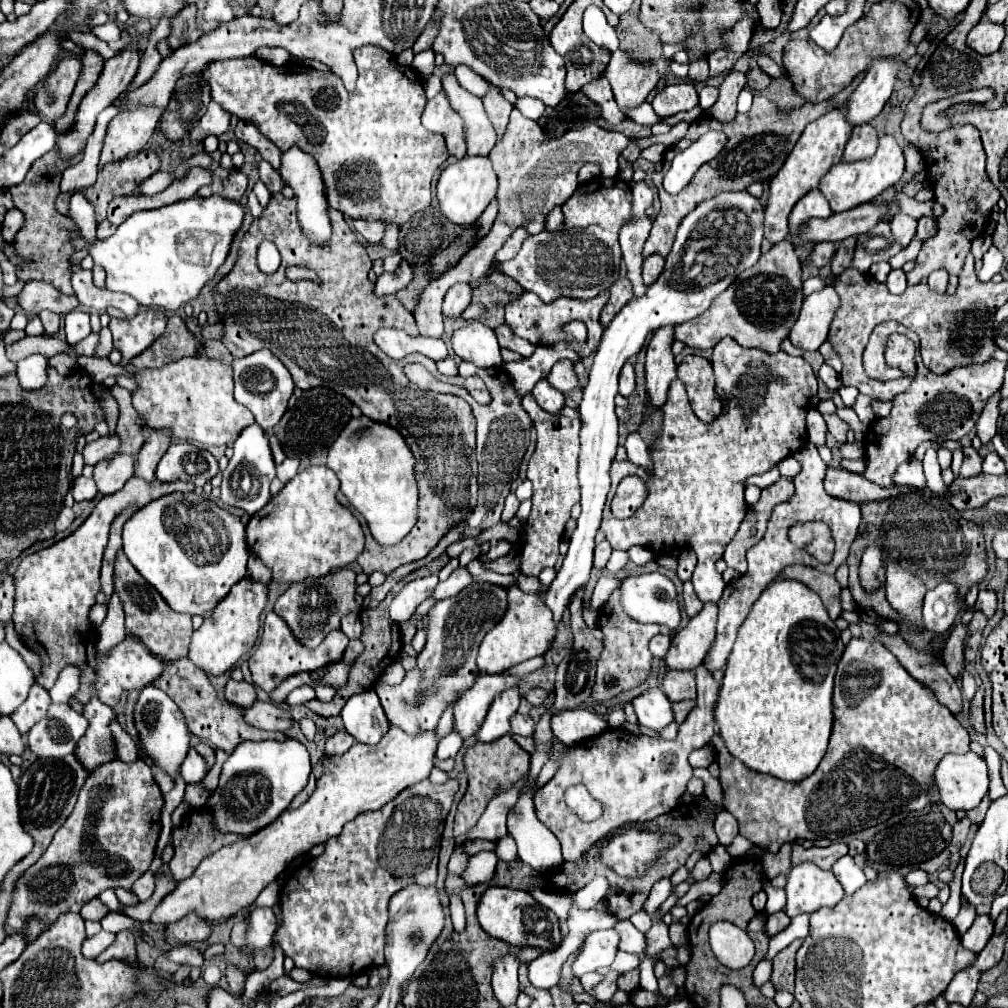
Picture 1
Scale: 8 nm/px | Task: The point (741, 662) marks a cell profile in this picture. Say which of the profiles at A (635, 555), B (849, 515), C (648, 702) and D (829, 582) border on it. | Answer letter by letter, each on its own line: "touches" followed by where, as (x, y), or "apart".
A: apart
B: touches (758, 597)
C: apart
D: touches (813, 591)

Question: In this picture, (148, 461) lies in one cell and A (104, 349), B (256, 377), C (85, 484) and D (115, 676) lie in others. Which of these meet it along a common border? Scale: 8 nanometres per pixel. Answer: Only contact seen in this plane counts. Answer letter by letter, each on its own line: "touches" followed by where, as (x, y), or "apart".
A: apart
B: apart
C: apart
D: touches (144, 480)

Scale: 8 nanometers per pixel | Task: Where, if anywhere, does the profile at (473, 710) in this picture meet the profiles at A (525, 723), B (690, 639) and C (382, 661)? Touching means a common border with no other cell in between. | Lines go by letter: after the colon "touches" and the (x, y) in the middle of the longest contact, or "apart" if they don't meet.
A: apart
B: apart
C: apart

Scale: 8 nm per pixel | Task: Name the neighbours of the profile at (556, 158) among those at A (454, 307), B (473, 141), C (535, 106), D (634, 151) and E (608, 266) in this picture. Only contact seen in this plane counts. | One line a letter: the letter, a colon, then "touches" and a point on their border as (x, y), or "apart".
A: touches (447, 292)
B: touches (491, 148)
C: touches (524, 115)
D: touches (624, 147)
E: touches (571, 194)

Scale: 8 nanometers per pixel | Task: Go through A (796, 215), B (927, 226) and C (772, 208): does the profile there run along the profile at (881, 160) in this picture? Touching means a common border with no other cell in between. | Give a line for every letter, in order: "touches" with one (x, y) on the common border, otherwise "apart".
A: touches (825, 199)
B: apart
C: touches (827, 172)

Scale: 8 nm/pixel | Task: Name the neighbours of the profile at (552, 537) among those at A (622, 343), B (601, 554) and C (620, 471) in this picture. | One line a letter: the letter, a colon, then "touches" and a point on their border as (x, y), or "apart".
A: touches (578, 455)
B: apart
C: apart

